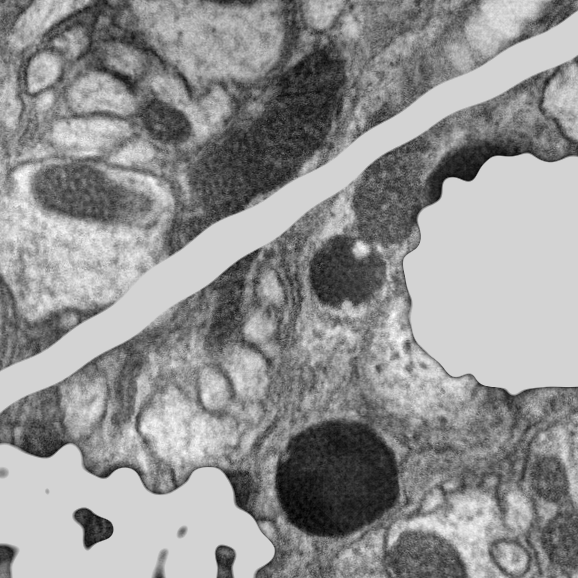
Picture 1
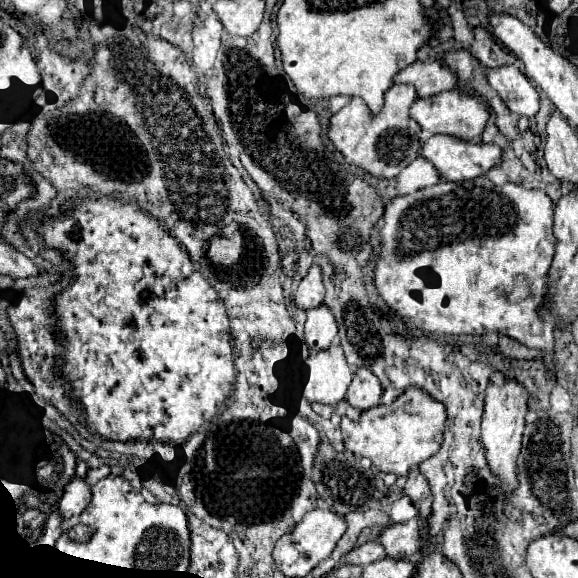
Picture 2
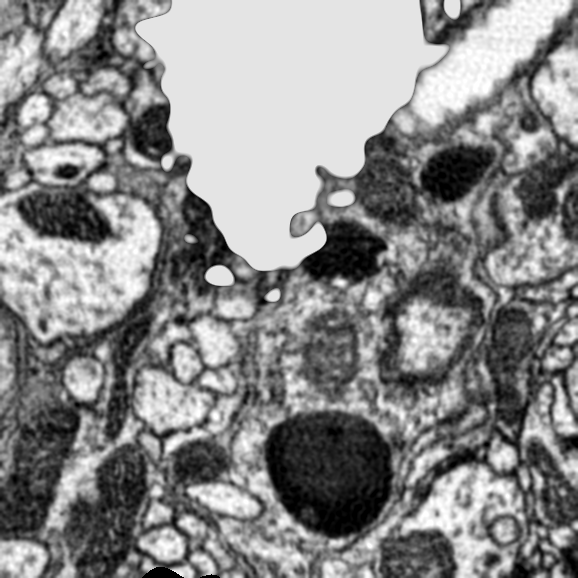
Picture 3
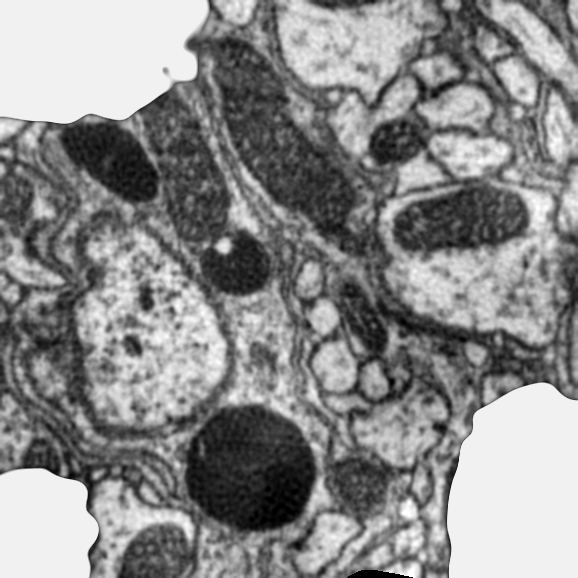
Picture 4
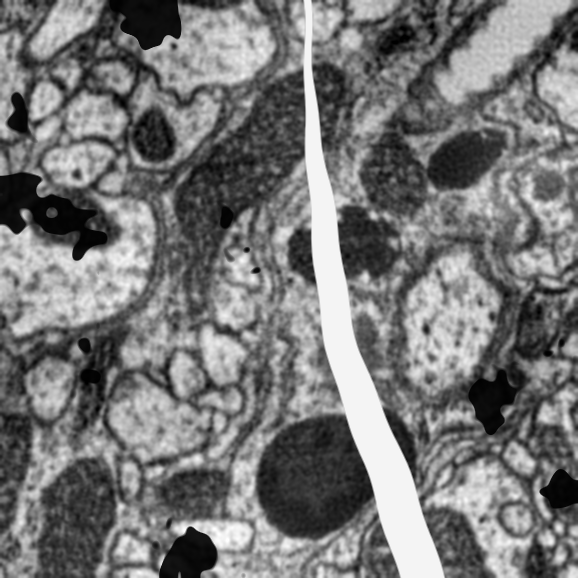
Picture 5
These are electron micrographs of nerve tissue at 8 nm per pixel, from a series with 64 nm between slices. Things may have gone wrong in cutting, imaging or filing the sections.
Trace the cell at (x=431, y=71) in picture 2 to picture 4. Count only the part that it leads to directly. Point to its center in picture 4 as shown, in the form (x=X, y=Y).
(x=440, y=69)

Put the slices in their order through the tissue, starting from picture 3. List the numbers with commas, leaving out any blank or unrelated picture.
3, 5, 1, 4, 2

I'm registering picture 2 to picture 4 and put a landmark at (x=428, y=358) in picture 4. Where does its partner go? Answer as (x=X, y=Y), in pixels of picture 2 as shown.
(x=423, y=358)

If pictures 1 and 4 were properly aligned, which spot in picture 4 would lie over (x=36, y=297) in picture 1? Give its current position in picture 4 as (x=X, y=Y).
(x=534, y=321)

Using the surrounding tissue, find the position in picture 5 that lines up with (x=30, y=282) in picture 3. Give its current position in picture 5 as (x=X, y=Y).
(x=19, y=281)

